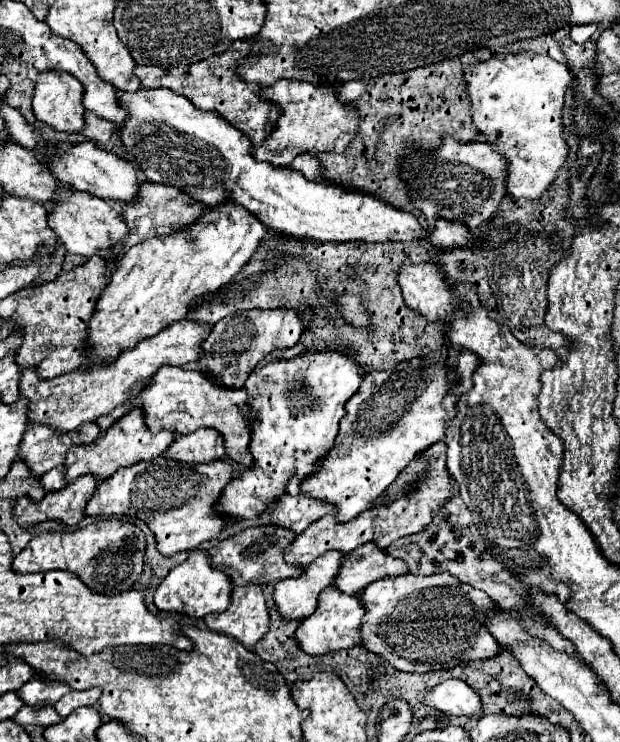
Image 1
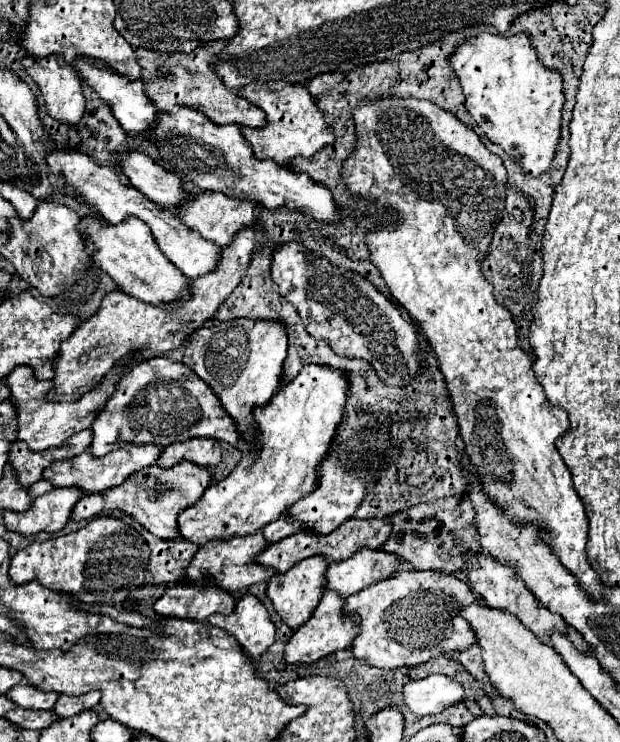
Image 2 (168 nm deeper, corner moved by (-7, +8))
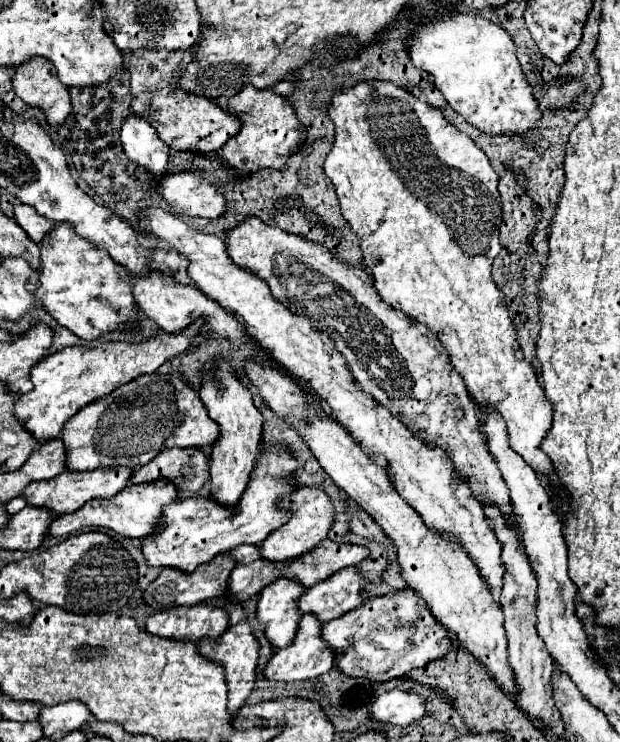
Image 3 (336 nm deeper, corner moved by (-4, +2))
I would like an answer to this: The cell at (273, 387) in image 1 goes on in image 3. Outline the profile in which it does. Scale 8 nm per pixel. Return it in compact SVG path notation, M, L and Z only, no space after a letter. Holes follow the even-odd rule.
M268 445L260 455L258 455L258 465L252 473L252 479L238 503L238 507L228 509L218 505L212 499L202 499L202 497L190 497L190 499L176 499L170 505L164 505L164 513L160 519L160 525L156 529L156 533L150 533L142 539L142 555L146 559L146 563L150 567L170 567L170 569L180 569L184 573L192 573L198 565L212 561L218 553L226 553L232 551L238 545L258 545L260 541L264 541L264 537L268 537L268 533L272 533L272 529L278 529L280 525L284 525L284 521L288 521L288 513L280 513L278 501L286 495L292 493L292 481L290 481L290 473L298 467L298 463L288 455L286 447L278 447L278 445Z

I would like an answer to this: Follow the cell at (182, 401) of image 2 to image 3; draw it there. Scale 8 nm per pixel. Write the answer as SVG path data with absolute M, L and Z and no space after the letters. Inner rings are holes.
M178 373L142 375L80 409L62 429L66 469L70 471L94 471L112 465L136 469L164 449L204 447L212 445L216 437L218 425L208 417L198 393Z

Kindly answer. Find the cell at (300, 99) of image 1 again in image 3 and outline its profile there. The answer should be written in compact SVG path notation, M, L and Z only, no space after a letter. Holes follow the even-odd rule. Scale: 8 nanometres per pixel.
M242 89L232 99L220 97L216 103L228 111L230 115L238 117L242 123L242 129L238 135L230 137L230 141L218 149L218 155L238 171L258 171L264 167L280 169L286 163L286 157L296 153L300 149L300 141L304 141L304 129L300 129L300 123L296 121L296 113L292 113L292 105L284 101L282 95L276 95L274 91L266 89Z

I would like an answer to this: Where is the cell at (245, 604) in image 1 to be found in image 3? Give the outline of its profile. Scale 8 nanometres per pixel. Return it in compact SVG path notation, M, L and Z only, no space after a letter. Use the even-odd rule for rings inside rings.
M240 621L232 627L228 627L224 631L222 637L218 637L216 641L200 641L196 645L196 649L200 651L202 657L216 661L224 667L224 675L226 675L226 683L228 683L228 713L234 717L240 707L246 703L252 687L254 687L254 679L256 679L256 663L258 663L258 641L252 635L250 623L248 621Z

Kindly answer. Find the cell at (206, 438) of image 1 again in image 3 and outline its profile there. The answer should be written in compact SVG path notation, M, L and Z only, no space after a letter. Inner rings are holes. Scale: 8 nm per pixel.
M166 449L156 455L148 465L138 467L130 477L130 483L138 485L156 479L172 481L178 491L196 493L210 479L208 459L200 449Z

